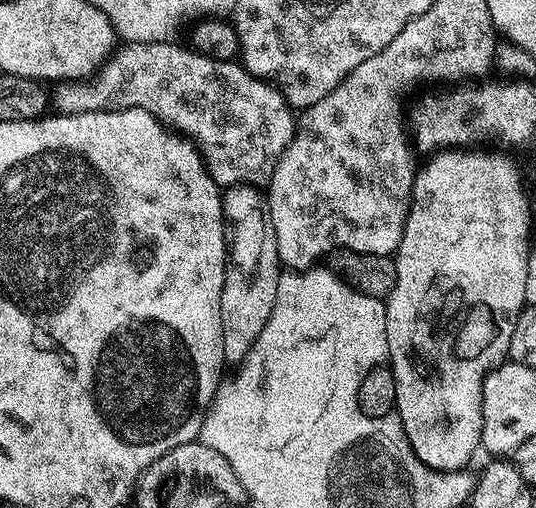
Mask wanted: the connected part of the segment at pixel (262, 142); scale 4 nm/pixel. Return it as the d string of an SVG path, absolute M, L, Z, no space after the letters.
M171 40L155 41L154 43L138 43L137 45L128 43L120 48L106 61L100 72L95 76L94 80L89 83L60 83L54 89L54 105L56 105L61 114L66 113L98 113L107 111L109 109L130 109L139 107L145 109L147 113L152 113L160 121L170 126L173 130L179 131L183 136L196 142L201 156L204 159L204 165L208 168L208 173L214 179L214 183L221 187L231 187L233 185L245 185L251 187L264 187L271 181L274 175L274 169L278 163L280 156L284 154L292 138L296 135L296 126L298 124L297 114L294 112L291 105L289 105L286 98L280 94L268 82L256 77L244 68L243 64L237 63L235 60L230 61L215 61L213 57L207 57L201 53L197 53L191 47L183 49L180 45L172 45Z

